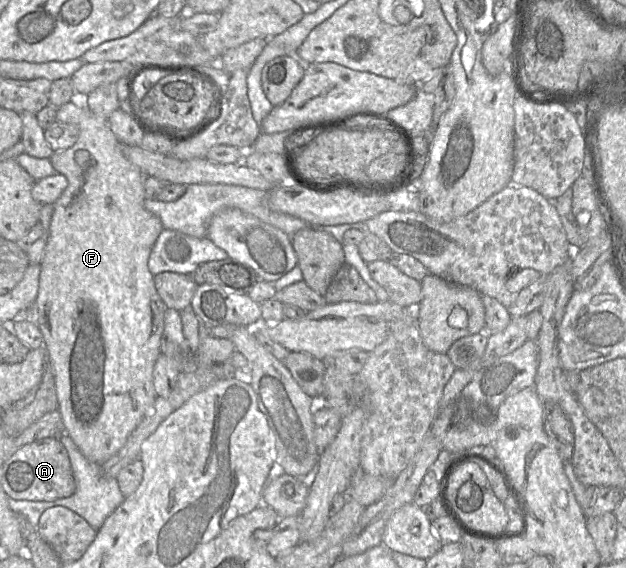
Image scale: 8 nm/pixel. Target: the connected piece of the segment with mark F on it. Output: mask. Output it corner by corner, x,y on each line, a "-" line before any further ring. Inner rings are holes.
77,96
72,101
56,109
57,122
75,124
80,128
77,142
69,149
56,151
50,161
58,174
64,175
68,186
54,202
53,214
48,233
48,241
41,261
38,295
34,302
34,322
38,325
43,338
43,348
47,355
47,364
54,377
58,409
63,422
63,433
67,434
89,460
103,465
126,443
129,435
141,420
151,411
157,394
153,384
153,370
161,354
160,344
164,330
164,314
168,308
161,300
154,284
154,275
148,269
148,259
159,234
164,229
160,219
149,212
145,206
145,176
123,154
122,144
112,132
108,120
95,116
87,108
87,97

